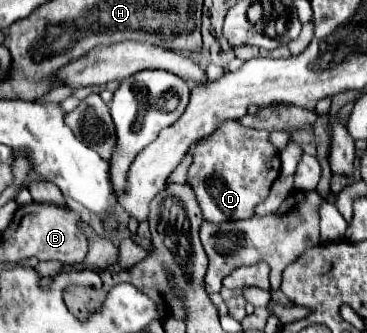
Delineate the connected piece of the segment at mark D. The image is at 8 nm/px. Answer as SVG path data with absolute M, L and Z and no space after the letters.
M237 120L221 124L211 136L193 144L189 152L193 156L189 184L197 194L205 220L213 224L253 218L255 206L267 198L281 170L279 150L269 142L269 132L245 128Z

